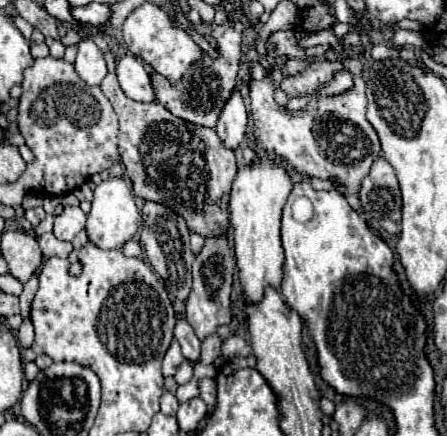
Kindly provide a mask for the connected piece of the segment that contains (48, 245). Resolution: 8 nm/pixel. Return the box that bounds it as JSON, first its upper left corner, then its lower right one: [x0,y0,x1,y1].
[39,232,73,258]

